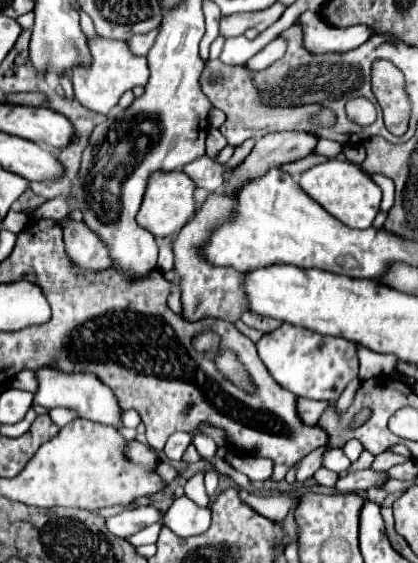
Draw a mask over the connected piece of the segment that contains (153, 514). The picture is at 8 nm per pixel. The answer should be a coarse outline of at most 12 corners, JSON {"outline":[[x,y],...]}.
{"outline":[[148,507],[124,509],[106,519],[116,537],[128,537],[158,521]]}

